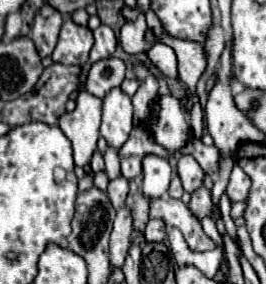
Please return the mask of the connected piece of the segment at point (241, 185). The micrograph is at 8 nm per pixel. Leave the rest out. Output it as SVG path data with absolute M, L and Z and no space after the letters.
M235 166L231 170L225 194L229 196L231 202L239 202L239 200L245 200L247 192L249 192L249 178L247 178L247 174L239 166Z

